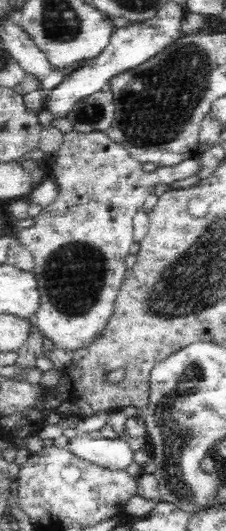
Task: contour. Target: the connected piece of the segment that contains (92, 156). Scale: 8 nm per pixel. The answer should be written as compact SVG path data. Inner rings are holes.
M71 130L64 133L61 147L50 157L47 167L49 177L55 180L59 193L51 205L41 209L31 227L17 230L16 238L34 256L34 268L38 289L38 308L34 323L44 336L53 340L55 347L67 352L88 344L101 329L105 329L118 287L123 283L126 256L134 243L135 213L143 207L153 190L182 179L195 176L203 169L201 154L174 166L158 167L153 173L146 172L142 163L121 143L115 143L105 131L81 133Z

